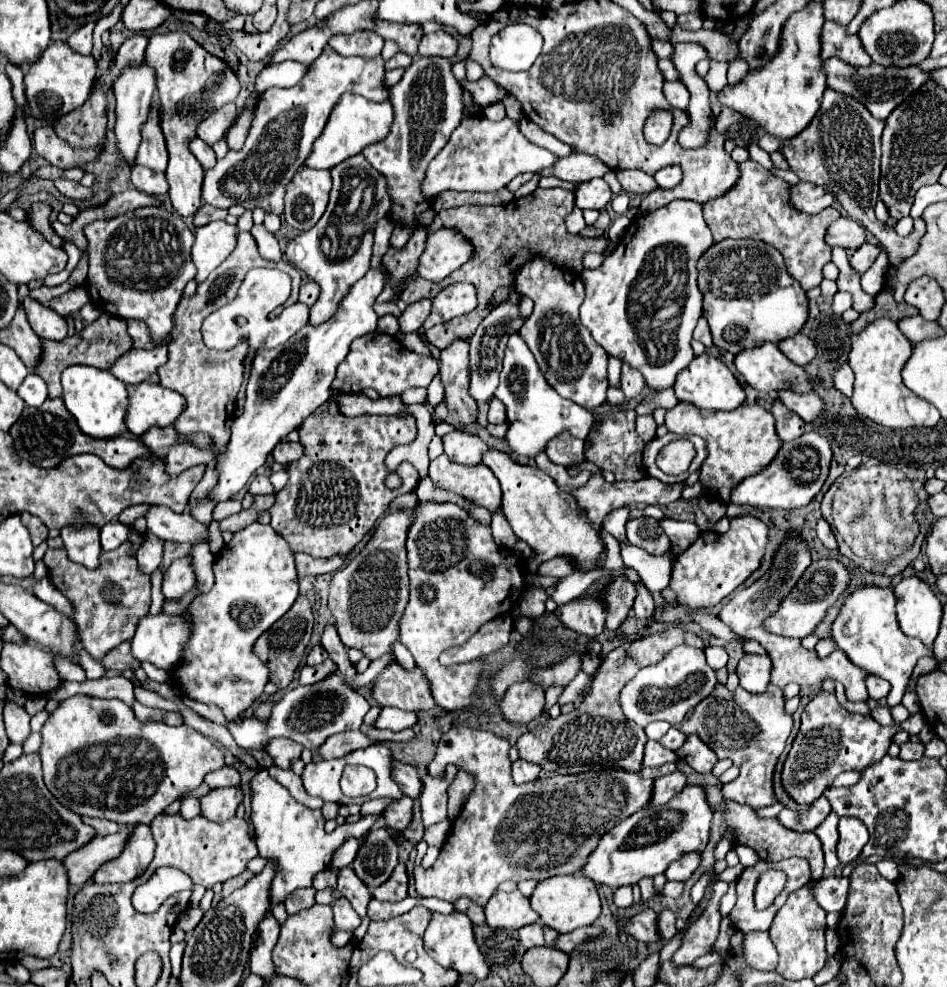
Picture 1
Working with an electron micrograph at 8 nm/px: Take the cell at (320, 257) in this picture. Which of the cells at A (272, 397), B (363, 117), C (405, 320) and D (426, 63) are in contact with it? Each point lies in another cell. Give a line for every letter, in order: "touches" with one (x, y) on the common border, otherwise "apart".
A: touches (340, 304)
B: touches (345, 159)
C: apart
D: touches (377, 172)

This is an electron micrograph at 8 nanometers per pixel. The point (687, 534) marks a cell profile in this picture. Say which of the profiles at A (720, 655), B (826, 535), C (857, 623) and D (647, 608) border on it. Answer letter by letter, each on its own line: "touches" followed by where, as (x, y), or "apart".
A: apart
B: apart
C: apart
D: apart

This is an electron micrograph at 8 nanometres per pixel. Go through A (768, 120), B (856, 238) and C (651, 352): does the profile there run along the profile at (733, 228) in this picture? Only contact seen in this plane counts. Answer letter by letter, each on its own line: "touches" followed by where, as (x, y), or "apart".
A: apart
B: touches (826, 232)
C: touches (706, 224)

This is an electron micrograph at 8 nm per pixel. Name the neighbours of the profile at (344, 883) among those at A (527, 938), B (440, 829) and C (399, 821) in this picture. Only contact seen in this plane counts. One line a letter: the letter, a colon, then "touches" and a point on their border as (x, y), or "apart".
A: apart
B: apart
C: apart

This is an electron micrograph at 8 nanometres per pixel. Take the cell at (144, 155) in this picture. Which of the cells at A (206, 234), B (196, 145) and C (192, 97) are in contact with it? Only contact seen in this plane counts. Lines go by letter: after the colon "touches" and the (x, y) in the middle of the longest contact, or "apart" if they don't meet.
A: apart
B: apart
C: touches (163, 135)

